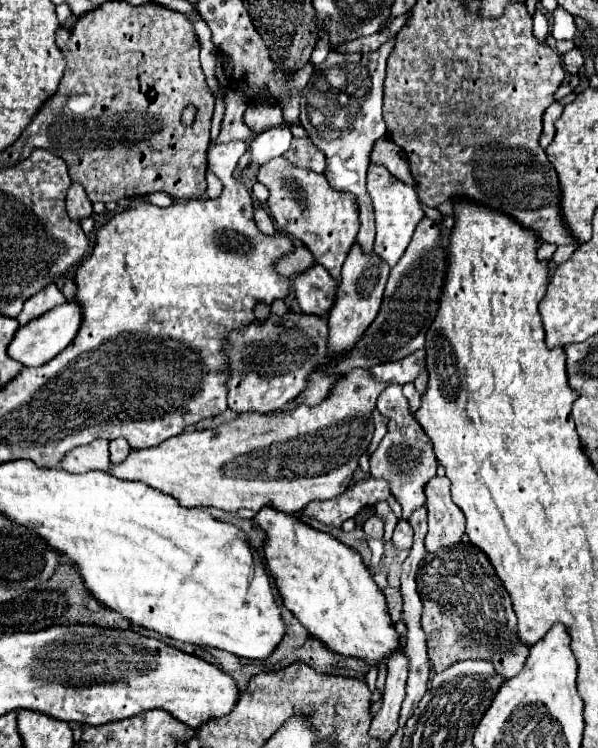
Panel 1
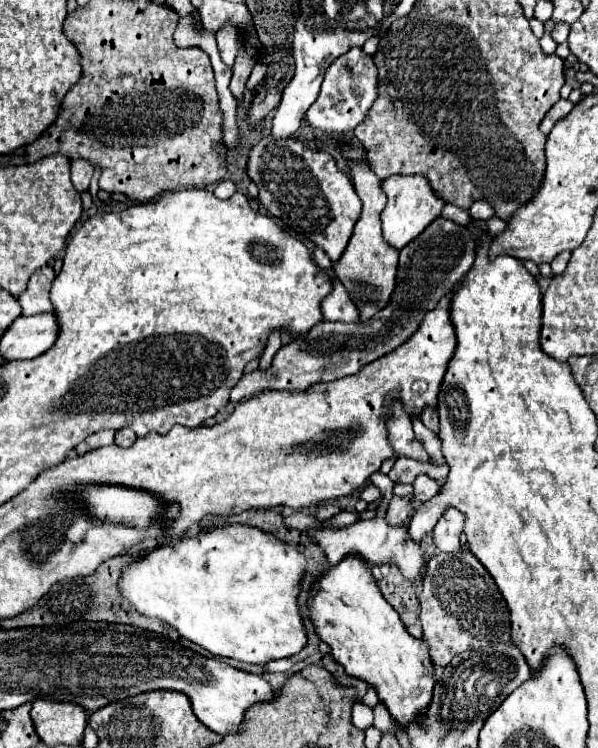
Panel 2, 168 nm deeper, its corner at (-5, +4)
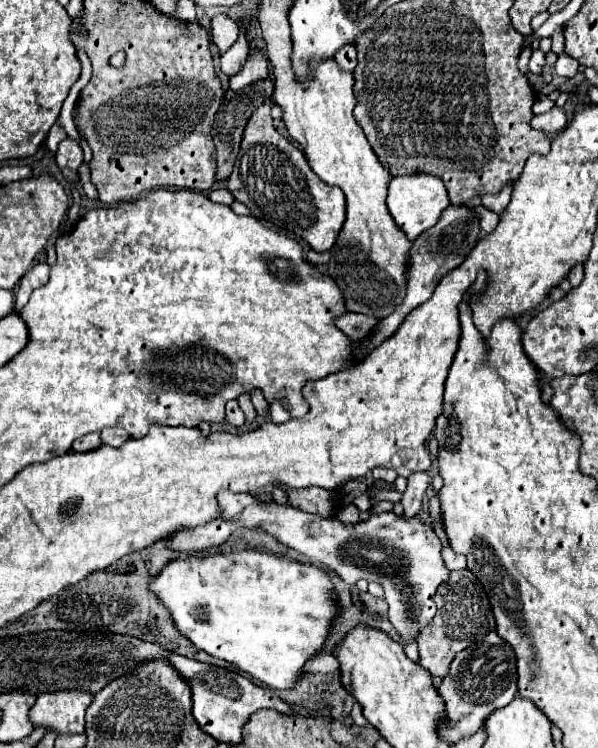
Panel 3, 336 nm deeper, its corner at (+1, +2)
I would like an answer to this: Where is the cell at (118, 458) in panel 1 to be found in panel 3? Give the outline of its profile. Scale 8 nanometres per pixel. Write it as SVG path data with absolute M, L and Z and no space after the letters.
M104 428L102 430L102 442L108 446L122 446L128 440L128 432L124 428Z

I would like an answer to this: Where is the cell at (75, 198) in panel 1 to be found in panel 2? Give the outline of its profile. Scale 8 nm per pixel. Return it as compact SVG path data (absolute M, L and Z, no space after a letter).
M72 158L70 168L72 168L72 182L74 182L76 190L86 192L88 184L90 184L90 178L92 178L92 172L94 172L92 164L84 158Z

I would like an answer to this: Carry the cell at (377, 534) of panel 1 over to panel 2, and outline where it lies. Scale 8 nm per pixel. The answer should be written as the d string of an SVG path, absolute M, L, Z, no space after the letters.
M392 496L388 512L386 512L386 520L390 524L404 524L414 512L414 504L412 498L402 498L402 496Z

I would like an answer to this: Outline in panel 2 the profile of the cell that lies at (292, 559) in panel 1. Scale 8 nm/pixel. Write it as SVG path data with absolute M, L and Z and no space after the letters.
M348 556L340 564L328 566L322 578L316 580L316 584L312 586L308 610L310 610L310 618L316 628L316 634L320 636L322 642L330 646L332 658L344 666L346 674L358 680L364 680L368 686L372 686L378 692L378 700L386 706L394 722L406 728L408 724L416 722L422 714L426 714L432 702L432 690L436 684L434 664L428 656L428 646L426 642L416 640L406 632L406 628L398 618L398 612L394 612L392 606L382 598L376 586L376 580L372 578L370 570L364 566L362 560Z

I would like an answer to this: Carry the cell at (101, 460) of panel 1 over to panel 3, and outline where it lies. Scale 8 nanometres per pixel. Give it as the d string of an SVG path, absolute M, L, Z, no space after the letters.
M92 432L92 434L86 434L82 436L80 440L76 440L72 444L72 450L74 452L88 452L88 450L94 450L96 446L102 444L102 438L100 438L100 432Z

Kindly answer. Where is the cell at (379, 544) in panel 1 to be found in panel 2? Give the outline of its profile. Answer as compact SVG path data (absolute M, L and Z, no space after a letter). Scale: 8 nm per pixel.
M380 471L372 474L370 480L375 486L377 486L380 489L383 495L383 499L377 508L377 515L376 515L376 516L382 516L387 512L389 502L392 496L394 496L393 486L395 483L389 478L388 475L384 475Z

